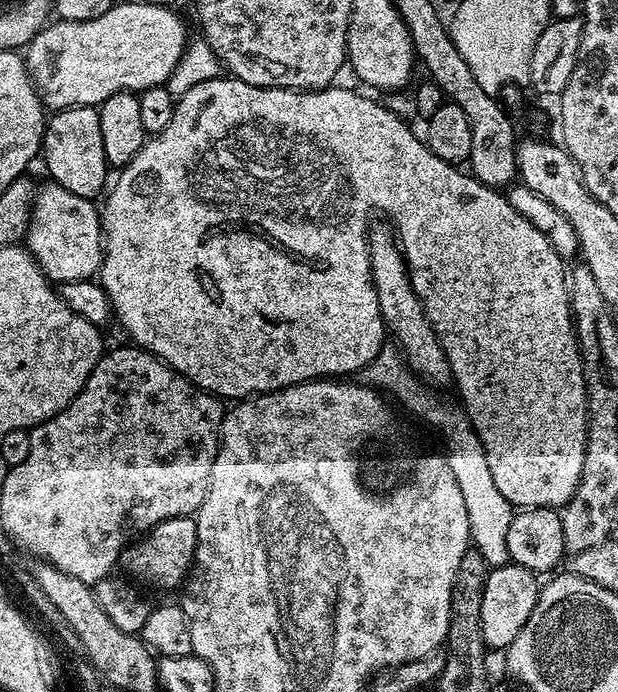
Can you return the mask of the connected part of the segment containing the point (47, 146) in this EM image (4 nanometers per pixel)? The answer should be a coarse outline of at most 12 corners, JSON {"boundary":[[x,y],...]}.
{"boundary":[[53,111],[51,183],[95,201],[110,180],[99,111]]}

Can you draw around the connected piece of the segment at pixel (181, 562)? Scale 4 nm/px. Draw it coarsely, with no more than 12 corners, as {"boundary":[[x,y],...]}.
{"boundary":[[192,516],[166,518],[129,543],[118,564],[141,585],[187,581]]}

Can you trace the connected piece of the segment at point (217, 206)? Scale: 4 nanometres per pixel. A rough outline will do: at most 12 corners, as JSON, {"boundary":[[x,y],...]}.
{"boundary":[[199,82],[103,197],[115,323],[239,402],[386,344],[389,216],[516,510],[566,262],[352,88]]}

